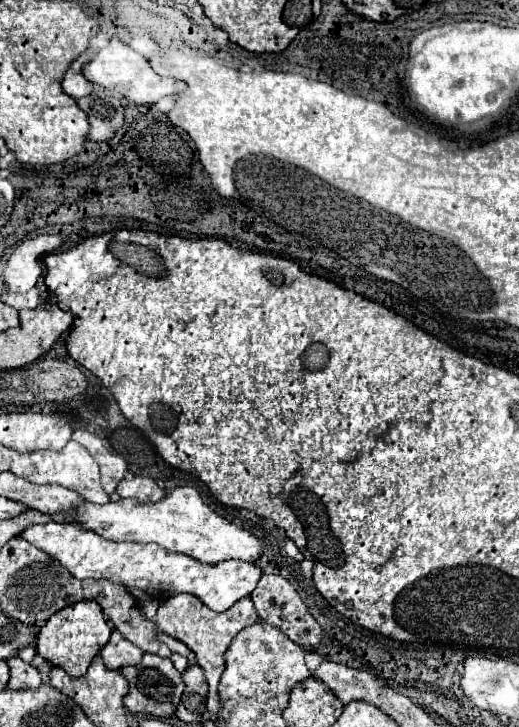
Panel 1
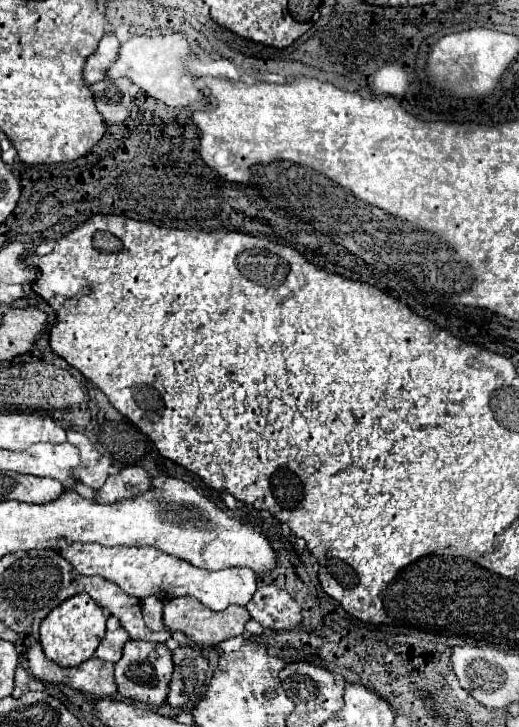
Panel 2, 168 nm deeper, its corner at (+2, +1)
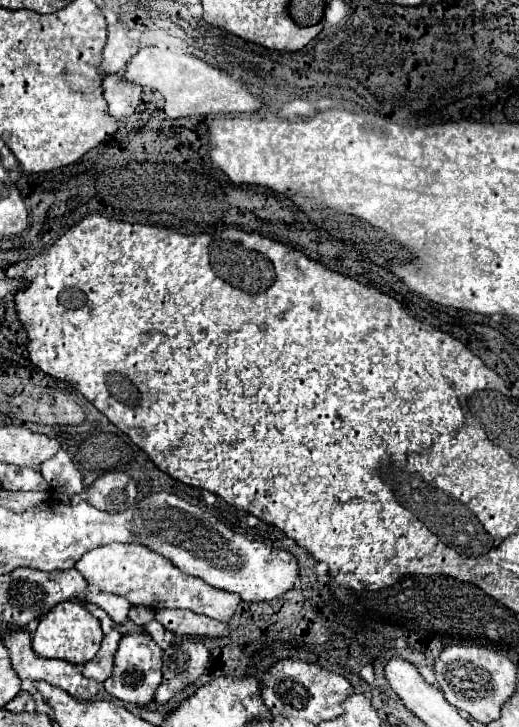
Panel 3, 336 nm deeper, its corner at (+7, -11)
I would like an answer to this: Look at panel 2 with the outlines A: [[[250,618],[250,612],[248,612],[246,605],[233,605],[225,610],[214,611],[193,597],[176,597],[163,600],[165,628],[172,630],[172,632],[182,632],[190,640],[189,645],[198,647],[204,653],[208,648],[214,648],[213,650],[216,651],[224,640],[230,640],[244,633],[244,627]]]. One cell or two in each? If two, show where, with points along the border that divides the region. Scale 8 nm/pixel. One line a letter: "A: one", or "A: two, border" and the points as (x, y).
A: one

